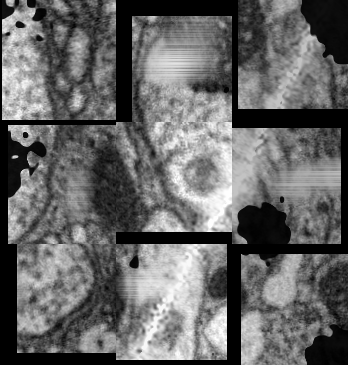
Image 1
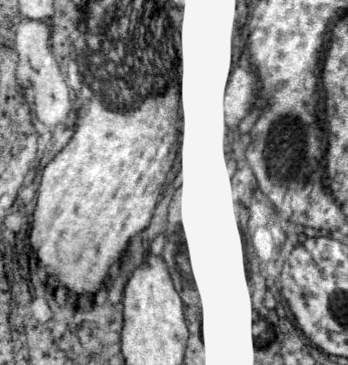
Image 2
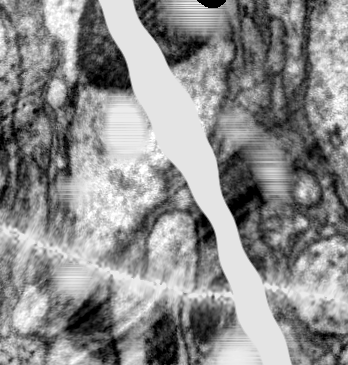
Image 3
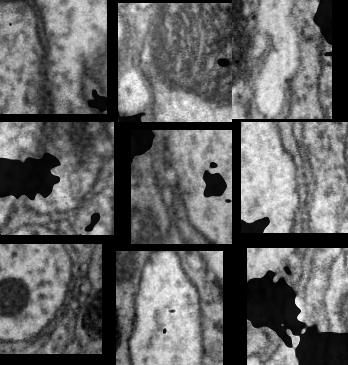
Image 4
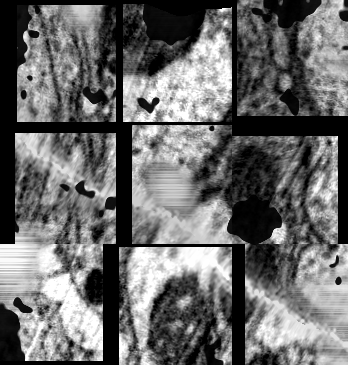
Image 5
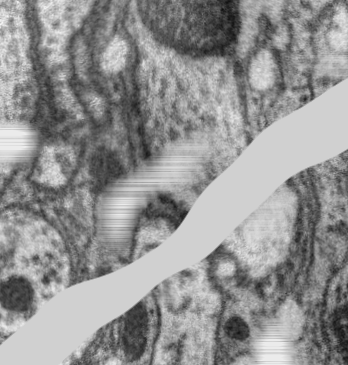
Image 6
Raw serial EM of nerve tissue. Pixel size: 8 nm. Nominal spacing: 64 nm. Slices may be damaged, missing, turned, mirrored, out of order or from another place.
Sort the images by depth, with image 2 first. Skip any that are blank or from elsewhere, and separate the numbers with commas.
2, 4, 6, 3, 1, 5

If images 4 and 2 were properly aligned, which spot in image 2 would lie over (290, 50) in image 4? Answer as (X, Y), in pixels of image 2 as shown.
(27, 53)

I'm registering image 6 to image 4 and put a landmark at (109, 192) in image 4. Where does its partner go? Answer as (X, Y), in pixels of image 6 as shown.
(95, 186)

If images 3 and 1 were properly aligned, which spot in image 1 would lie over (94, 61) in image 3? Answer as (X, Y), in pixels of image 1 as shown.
(242, 50)

